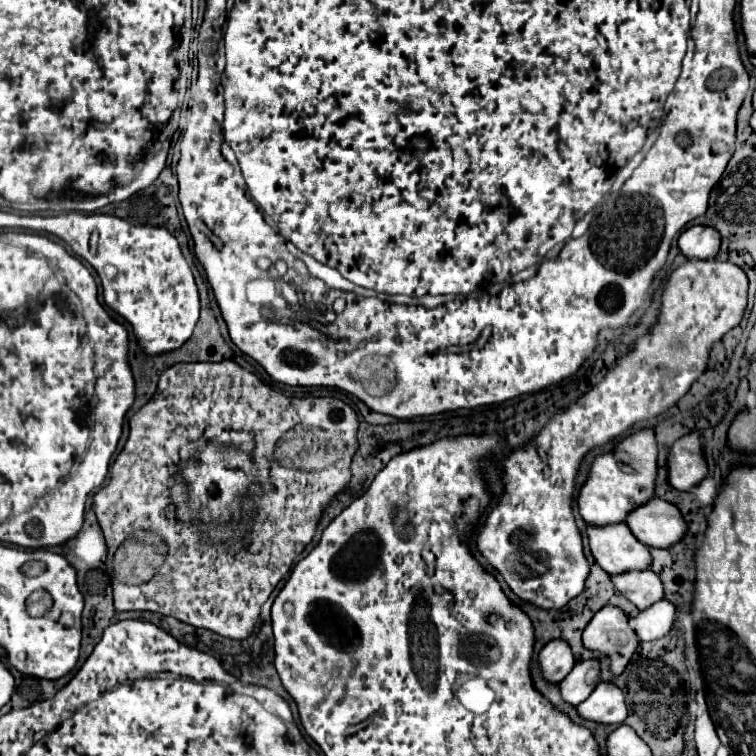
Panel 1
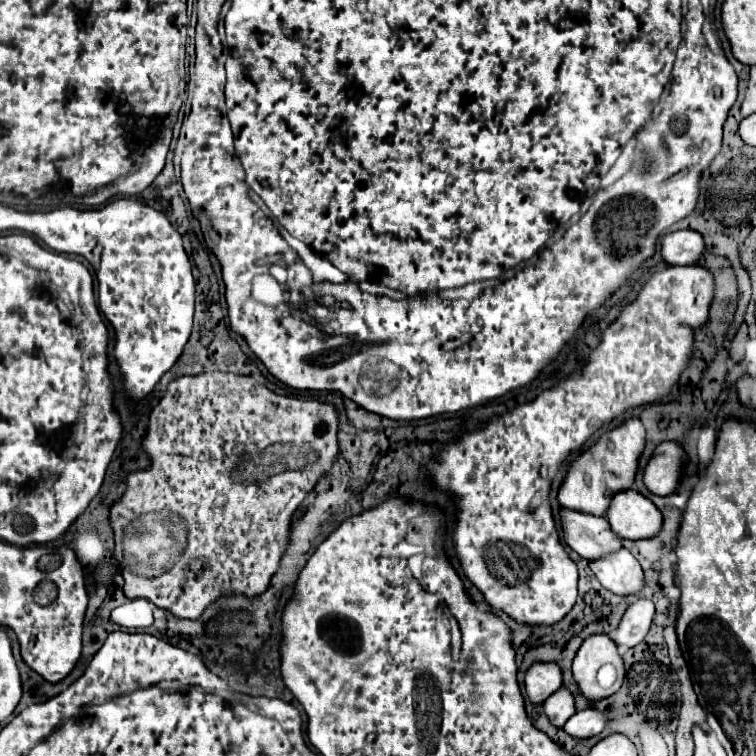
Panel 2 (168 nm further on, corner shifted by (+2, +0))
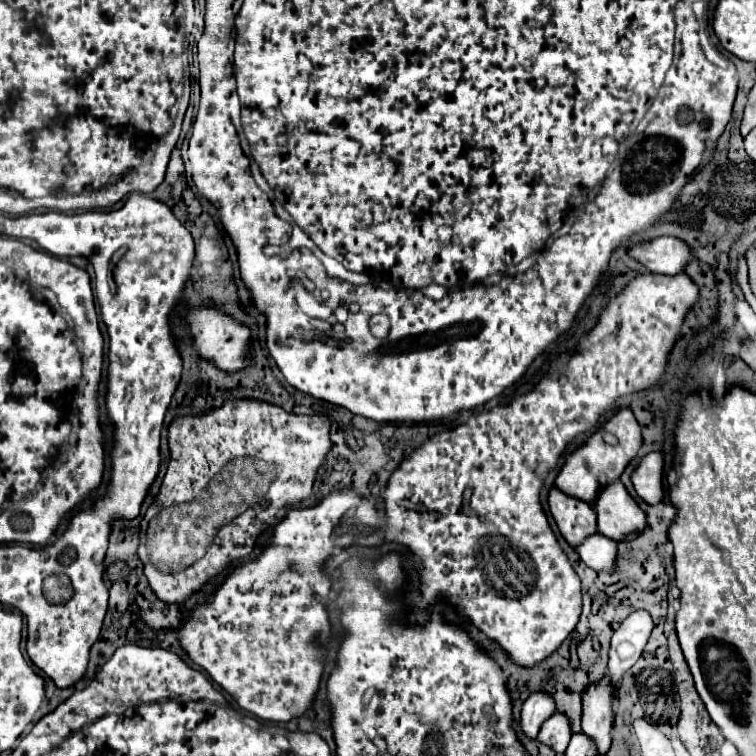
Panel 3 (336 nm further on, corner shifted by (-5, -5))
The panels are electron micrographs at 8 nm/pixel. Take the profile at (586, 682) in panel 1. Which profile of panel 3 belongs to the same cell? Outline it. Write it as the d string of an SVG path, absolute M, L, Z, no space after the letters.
M554 713L540 729L538 733L538 741L544 743L546 747L554 749L556 753L564 753L568 747L568 741L572 737L570 725L568 725L568 717L562 713Z

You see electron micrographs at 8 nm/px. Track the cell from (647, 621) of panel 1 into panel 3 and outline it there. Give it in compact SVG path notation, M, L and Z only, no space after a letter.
M634 611L612 635L610 643L610 659L606 681L612 687L620 685L624 673L640 659L642 649L650 637L654 623L648 611Z

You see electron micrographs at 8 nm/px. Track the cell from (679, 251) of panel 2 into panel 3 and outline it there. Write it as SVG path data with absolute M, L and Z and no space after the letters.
M656 237L652 241L630 245L628 255L640 265L644 265L650 273L662 275L680 273L692 257L690 247L676 237Z

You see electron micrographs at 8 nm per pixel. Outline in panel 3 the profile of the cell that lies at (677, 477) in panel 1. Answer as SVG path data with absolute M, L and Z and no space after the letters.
M648 453L632 473L634 491L648 505L658 505L662 501L662 467L662 453Z

